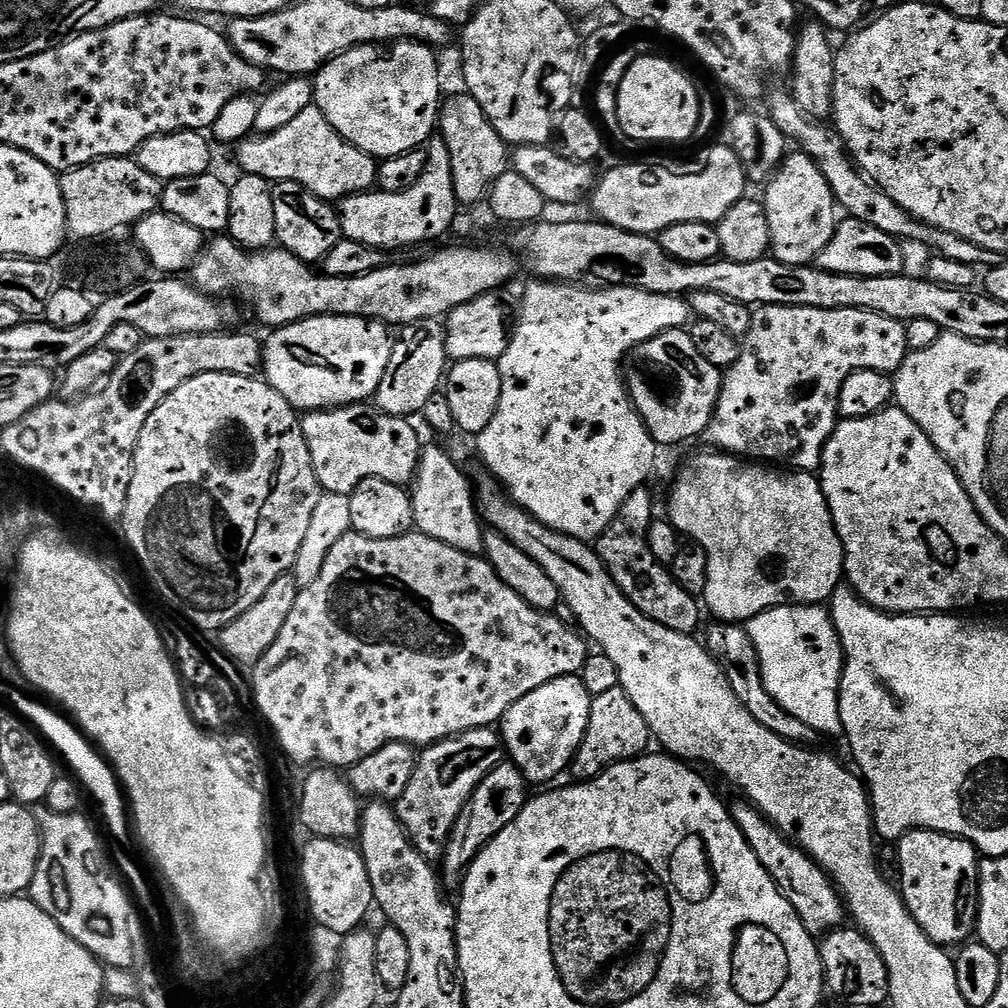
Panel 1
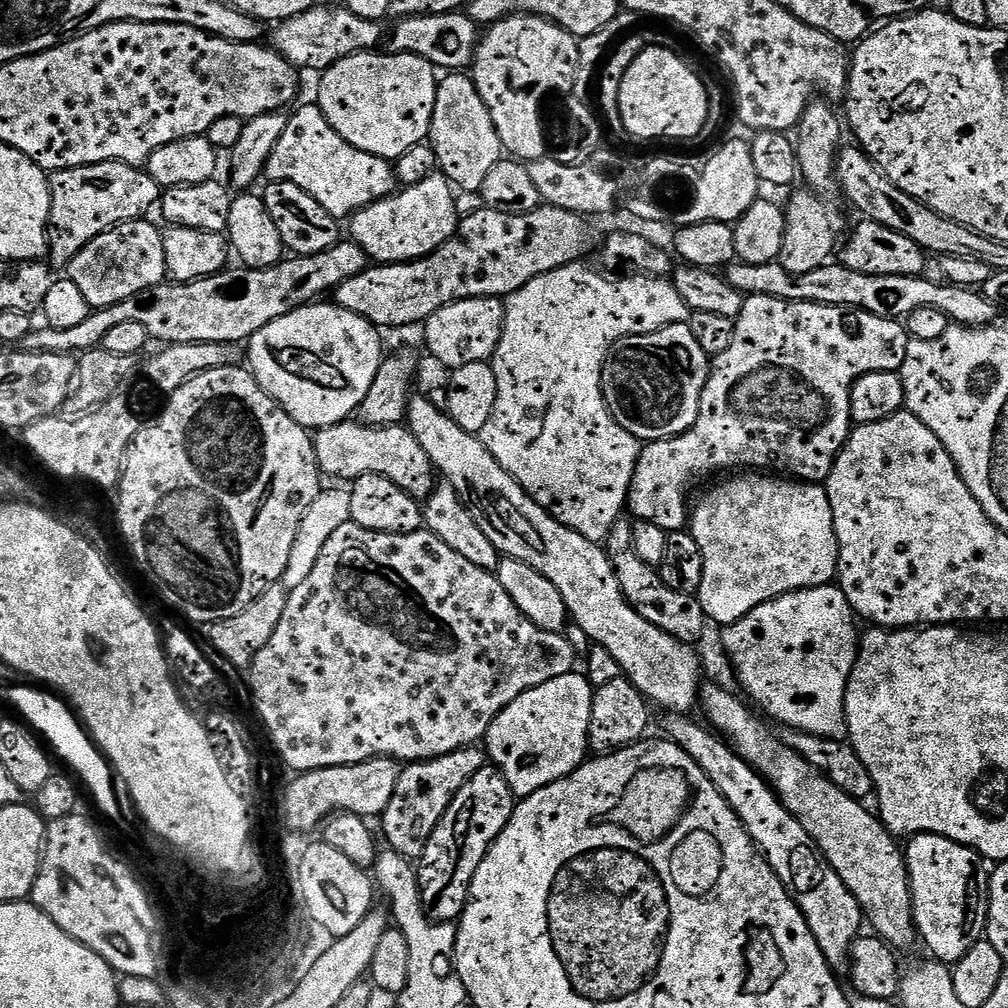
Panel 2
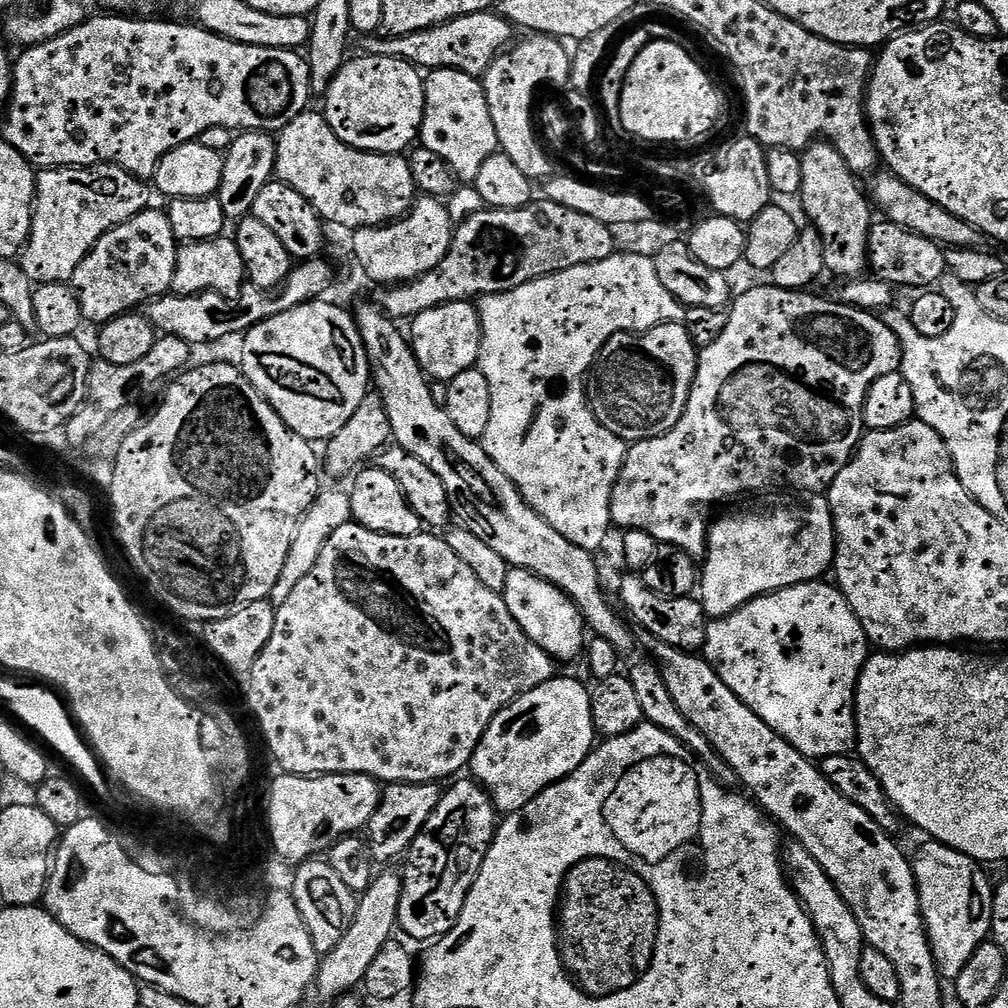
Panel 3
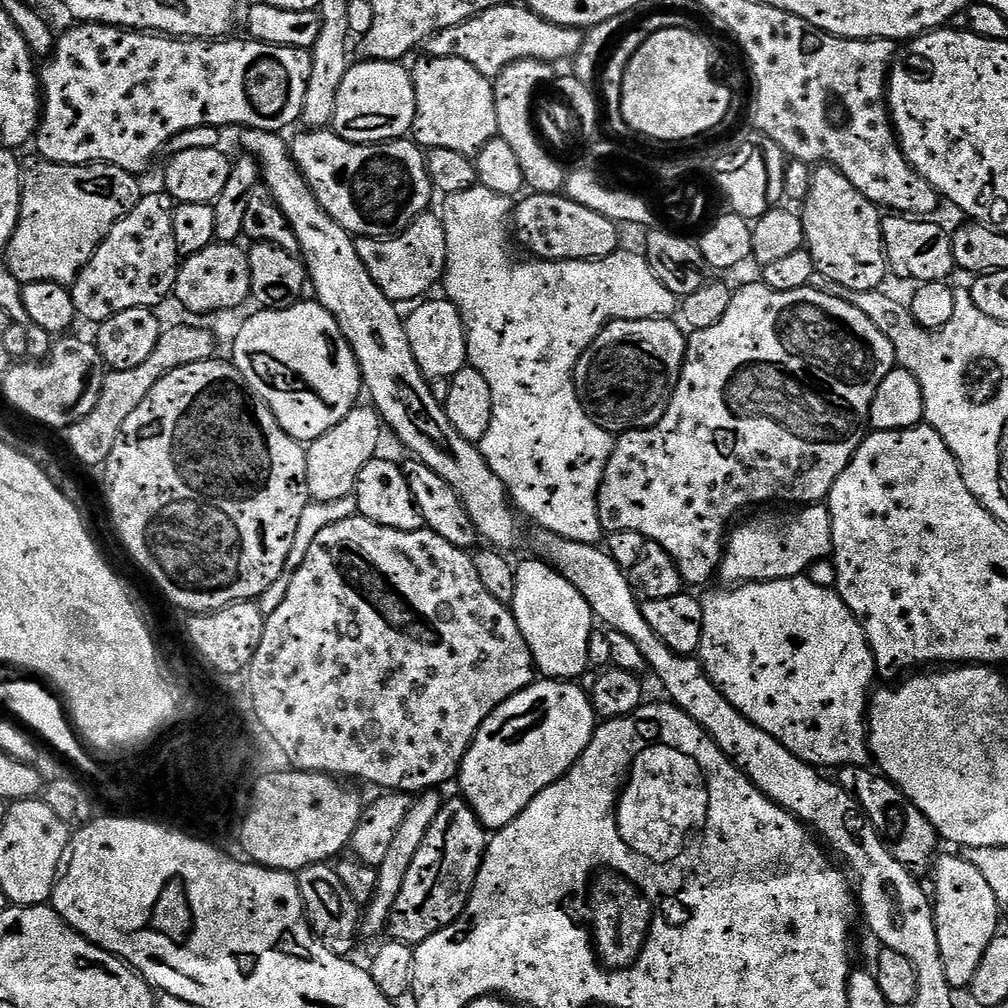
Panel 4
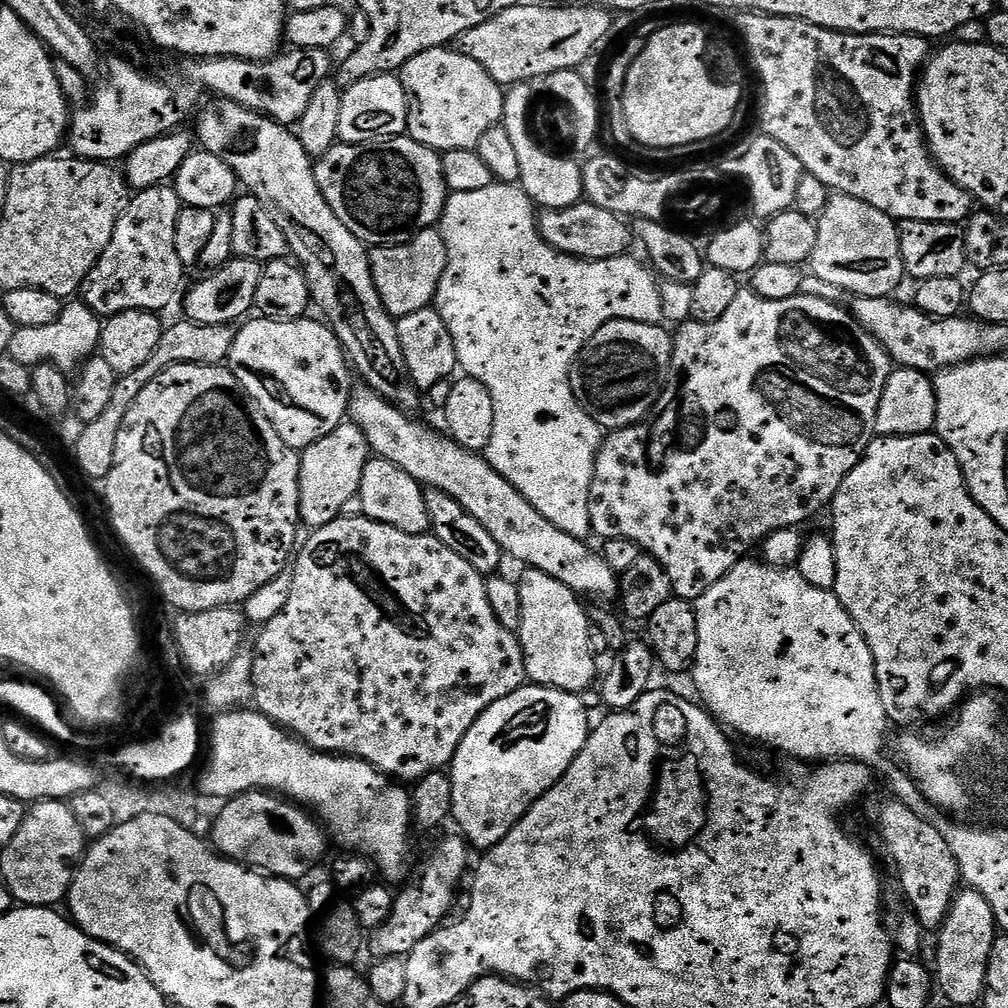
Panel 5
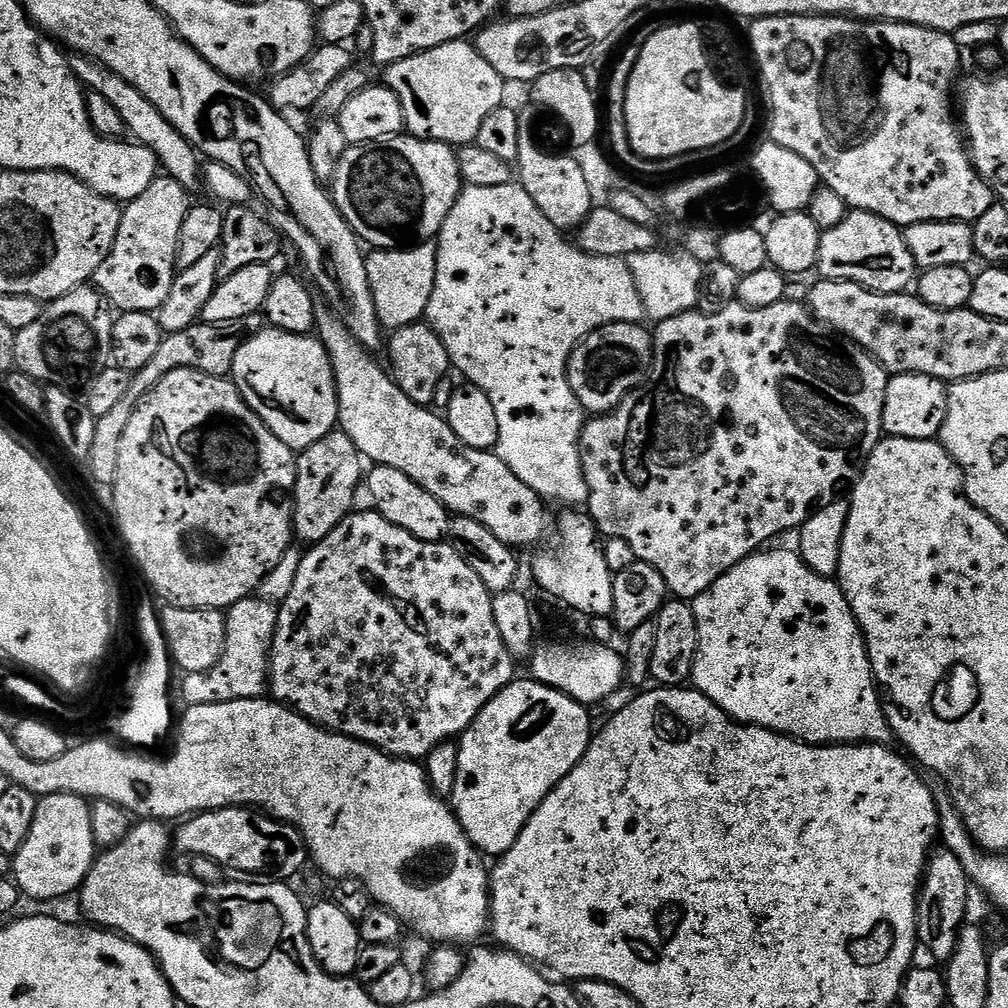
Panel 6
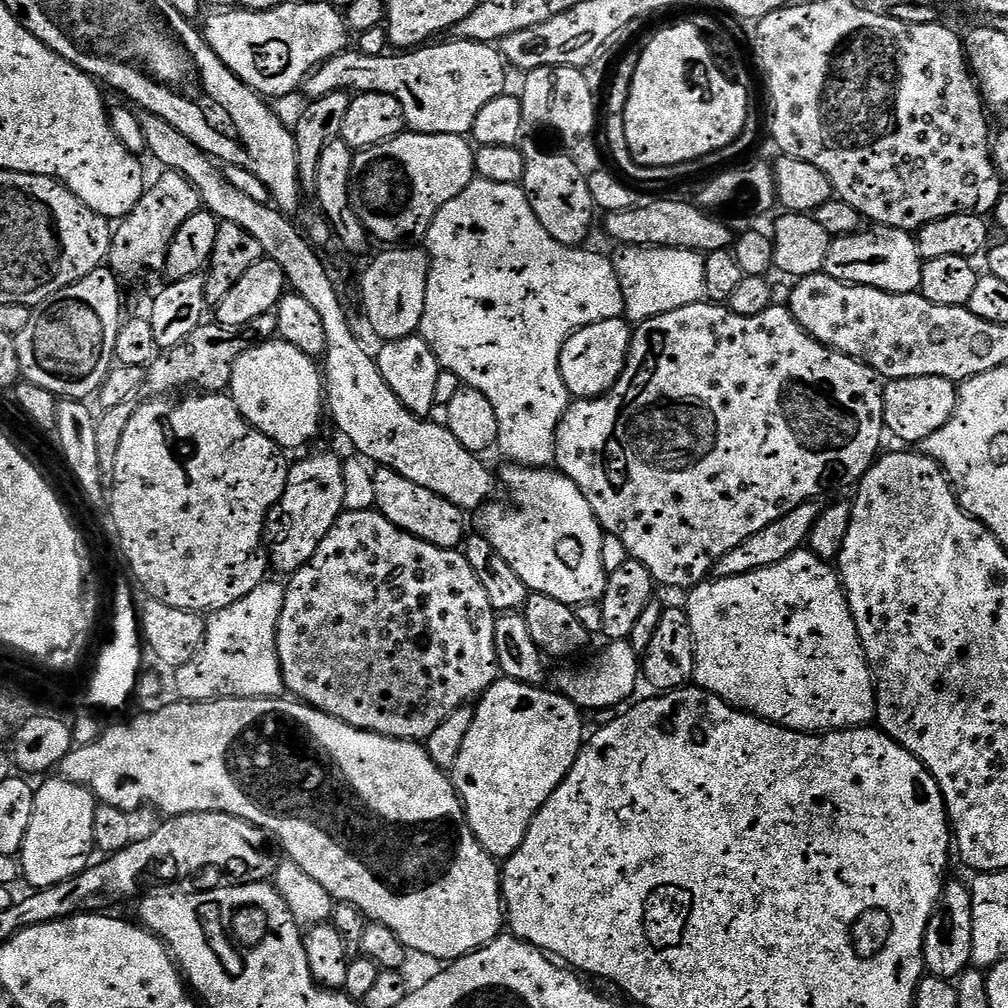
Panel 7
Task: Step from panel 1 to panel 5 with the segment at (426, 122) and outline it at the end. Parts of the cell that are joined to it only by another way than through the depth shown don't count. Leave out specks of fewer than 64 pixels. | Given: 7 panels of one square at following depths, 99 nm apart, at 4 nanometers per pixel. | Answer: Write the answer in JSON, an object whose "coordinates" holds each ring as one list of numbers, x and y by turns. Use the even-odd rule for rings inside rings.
{"coordinates":[[399,75,371,76,343,89,340,140,346,144,371,144,405,135,408,131,408,99]]}

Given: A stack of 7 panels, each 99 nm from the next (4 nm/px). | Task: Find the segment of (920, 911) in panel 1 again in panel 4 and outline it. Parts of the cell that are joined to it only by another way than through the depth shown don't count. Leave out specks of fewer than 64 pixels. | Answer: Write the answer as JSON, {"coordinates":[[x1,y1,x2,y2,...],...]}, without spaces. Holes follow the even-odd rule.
{"coordinates":[[963,855,942,856,934,864,934,869,936,868,936,896,934,892,934,907,932,909,936,919,938,950,942,954,946,982,950,982,953,990,967,989,974,978,974,970,978,970,978,962,982,962,982,954,986,954,986,946,990,946,990,942,998,935,999,928,996,927,1000,924,1002,905,994,898,994,890,990,890,986,878,982,878,978,868]]}

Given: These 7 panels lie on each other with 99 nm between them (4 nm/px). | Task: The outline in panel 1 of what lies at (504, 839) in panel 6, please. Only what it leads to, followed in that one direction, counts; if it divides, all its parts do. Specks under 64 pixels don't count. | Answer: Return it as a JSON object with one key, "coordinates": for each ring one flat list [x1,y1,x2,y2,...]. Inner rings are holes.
{"coordinates":[[579,675,563,676,546,682,546,686,538,686,538,690,530,690,526,698,518,698,514,706,504,715,502,721,502,743,506,756,516,769,523,774,529,785,544,784,555,776,569,771,572,757,576,755,578,746,586,734,586,726,590,722,590,706,593,696,588,693,586,686,580,681]]}

